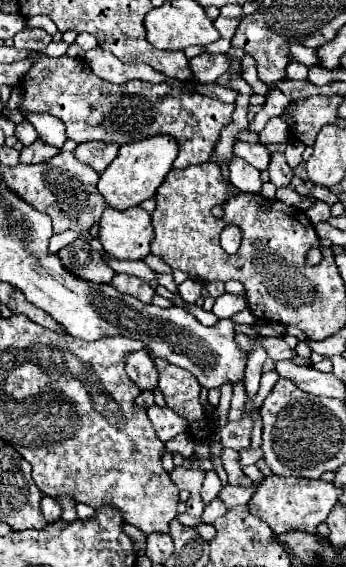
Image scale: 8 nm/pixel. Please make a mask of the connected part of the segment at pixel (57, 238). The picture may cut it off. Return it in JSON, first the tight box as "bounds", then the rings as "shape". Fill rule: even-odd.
{"bounds":[48,230,78,254],"shape":[[[67,230],[59,234],[54,234],[48,247],[49,254],[57,254],[60,249],[78,239],[78,234],[72,230]]]}

